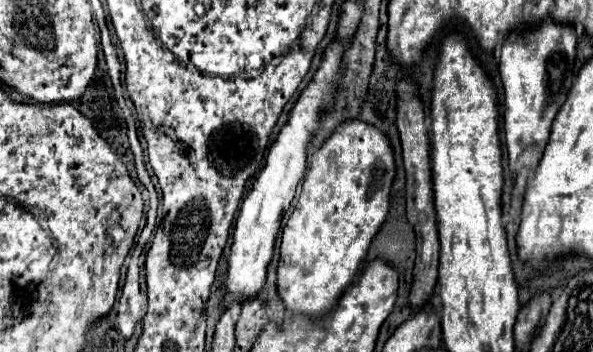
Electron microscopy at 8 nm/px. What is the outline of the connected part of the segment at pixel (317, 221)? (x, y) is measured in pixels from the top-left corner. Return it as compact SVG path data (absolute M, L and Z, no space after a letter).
M347 121L315 149L299 203L283 237L277 289L291 315L323 317L355 277L371 239L389 213L395 157L389 137L365 121Z

